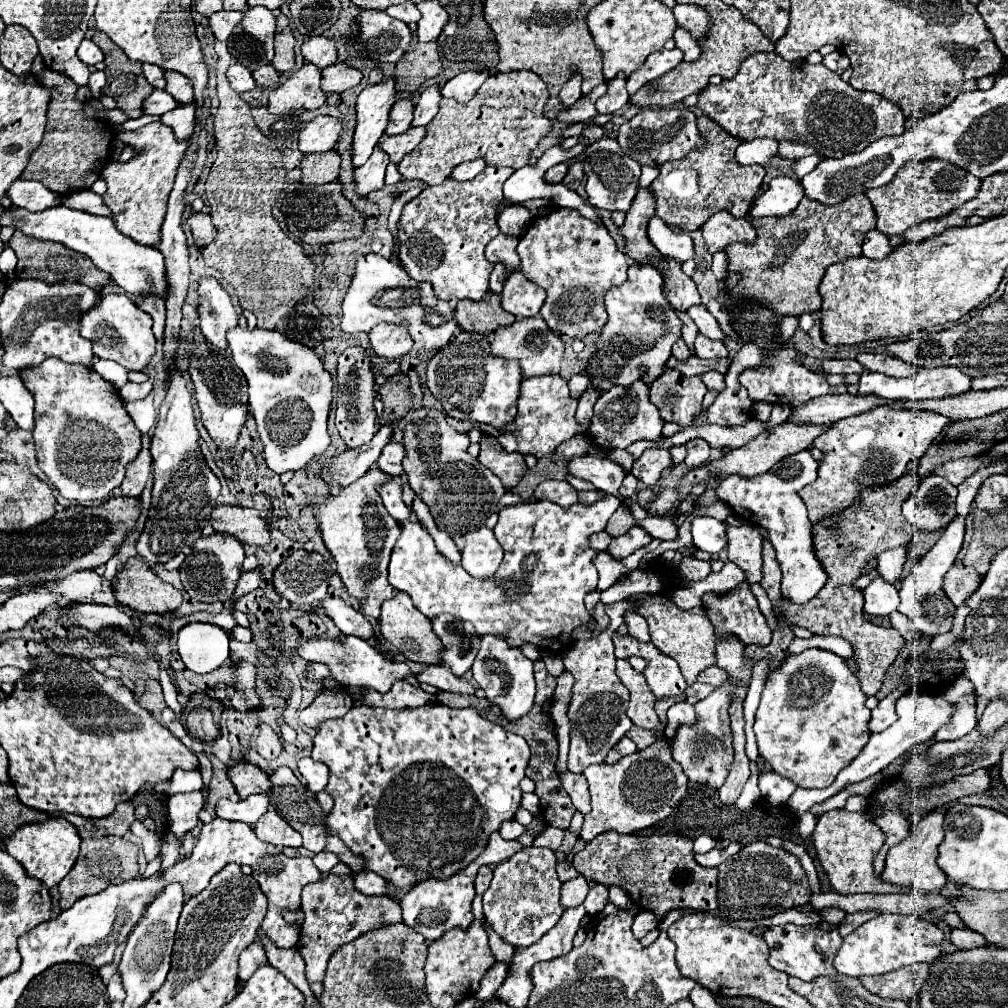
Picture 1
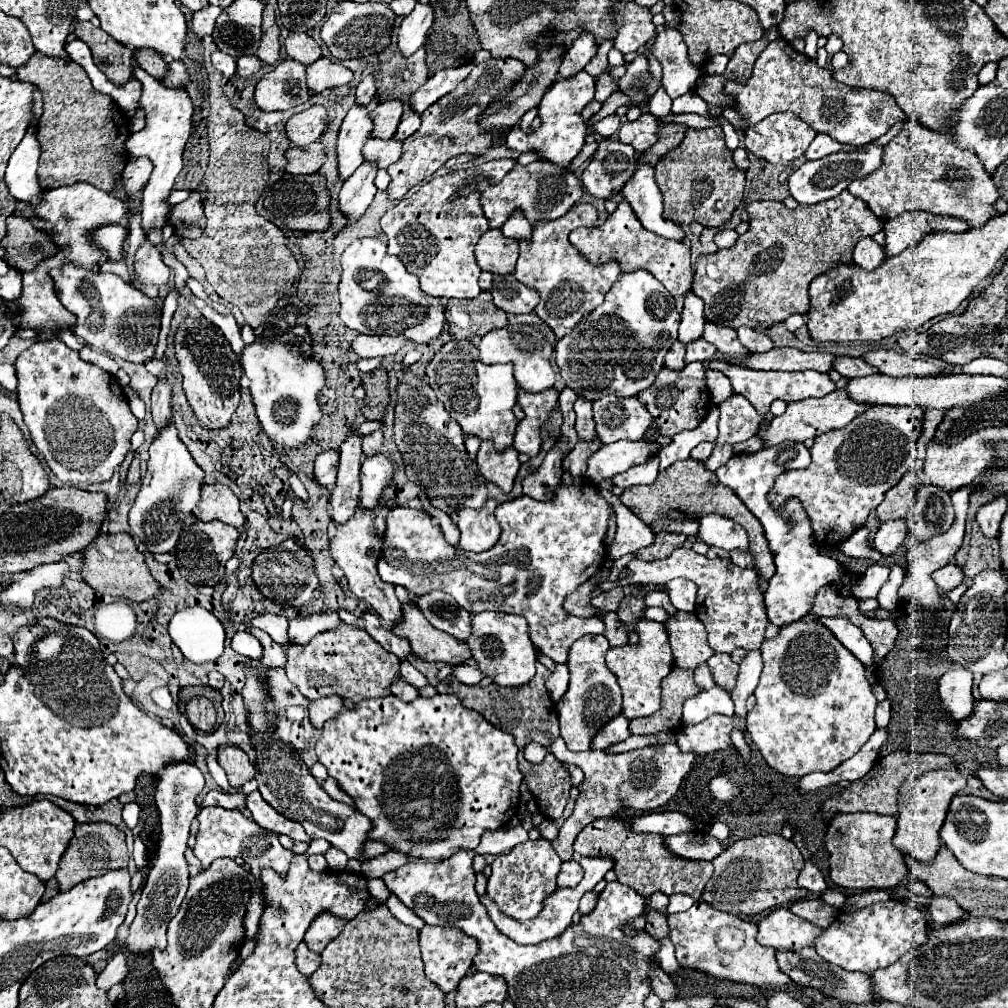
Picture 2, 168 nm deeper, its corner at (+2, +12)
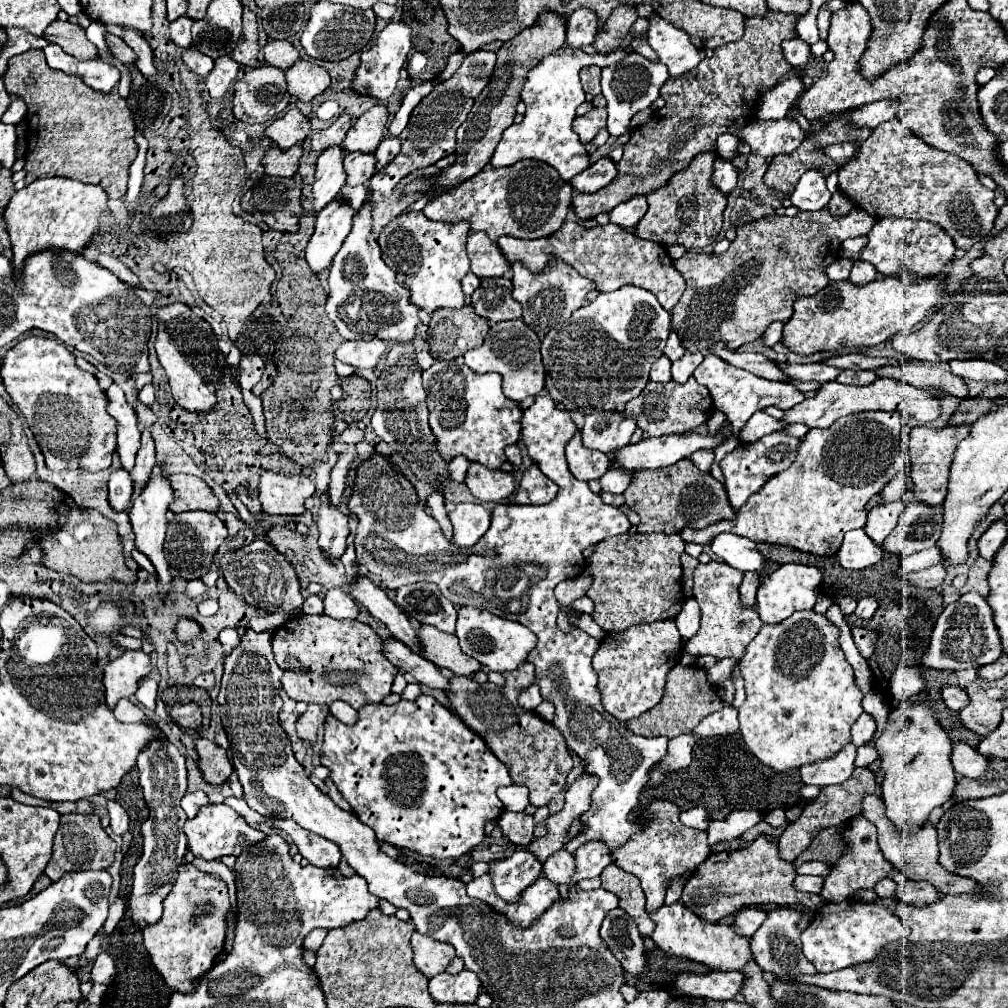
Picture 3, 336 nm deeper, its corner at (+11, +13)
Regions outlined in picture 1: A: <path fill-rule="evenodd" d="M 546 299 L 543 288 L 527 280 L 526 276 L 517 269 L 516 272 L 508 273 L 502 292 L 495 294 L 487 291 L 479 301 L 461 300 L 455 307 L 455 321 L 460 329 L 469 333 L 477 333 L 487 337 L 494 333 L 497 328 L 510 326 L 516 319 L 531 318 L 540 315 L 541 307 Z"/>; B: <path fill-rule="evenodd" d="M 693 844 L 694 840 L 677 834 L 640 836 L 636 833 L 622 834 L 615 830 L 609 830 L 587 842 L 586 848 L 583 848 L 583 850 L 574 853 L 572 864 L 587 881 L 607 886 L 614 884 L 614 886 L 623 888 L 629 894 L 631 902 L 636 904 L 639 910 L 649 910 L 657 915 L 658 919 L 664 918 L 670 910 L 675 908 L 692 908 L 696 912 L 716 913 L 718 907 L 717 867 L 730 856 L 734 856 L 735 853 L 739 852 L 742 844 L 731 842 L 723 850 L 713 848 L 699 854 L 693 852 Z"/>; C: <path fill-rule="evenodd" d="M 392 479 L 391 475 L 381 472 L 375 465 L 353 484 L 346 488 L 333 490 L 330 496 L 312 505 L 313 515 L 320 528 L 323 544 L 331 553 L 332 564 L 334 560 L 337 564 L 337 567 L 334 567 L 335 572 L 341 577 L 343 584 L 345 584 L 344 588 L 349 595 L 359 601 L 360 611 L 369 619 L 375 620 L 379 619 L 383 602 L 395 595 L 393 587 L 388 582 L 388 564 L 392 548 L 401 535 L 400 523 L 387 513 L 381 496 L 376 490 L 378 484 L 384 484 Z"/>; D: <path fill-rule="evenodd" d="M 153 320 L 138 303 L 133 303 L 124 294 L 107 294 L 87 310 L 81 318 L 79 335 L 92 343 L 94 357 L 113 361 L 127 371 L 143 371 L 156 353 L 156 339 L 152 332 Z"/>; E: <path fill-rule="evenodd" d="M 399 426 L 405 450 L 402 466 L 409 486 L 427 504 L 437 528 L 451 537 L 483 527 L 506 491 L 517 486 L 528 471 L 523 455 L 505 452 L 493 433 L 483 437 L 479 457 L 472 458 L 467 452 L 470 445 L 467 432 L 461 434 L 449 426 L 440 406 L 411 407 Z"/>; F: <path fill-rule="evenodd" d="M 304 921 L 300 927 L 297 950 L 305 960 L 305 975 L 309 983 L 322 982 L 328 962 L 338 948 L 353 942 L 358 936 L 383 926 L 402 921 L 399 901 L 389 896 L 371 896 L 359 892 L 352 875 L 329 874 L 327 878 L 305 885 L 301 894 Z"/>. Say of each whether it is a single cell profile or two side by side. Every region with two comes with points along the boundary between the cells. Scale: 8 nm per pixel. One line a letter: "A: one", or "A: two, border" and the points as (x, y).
A: two, border (500, 294), (500, 305), (515, 319)
B: two, border (694, 853), (692, 857), (700, 865), (716, 868)
C: one
D: one
E: two, border (477, 458), (480, 463), (498, 477), (506, 490)
F: one

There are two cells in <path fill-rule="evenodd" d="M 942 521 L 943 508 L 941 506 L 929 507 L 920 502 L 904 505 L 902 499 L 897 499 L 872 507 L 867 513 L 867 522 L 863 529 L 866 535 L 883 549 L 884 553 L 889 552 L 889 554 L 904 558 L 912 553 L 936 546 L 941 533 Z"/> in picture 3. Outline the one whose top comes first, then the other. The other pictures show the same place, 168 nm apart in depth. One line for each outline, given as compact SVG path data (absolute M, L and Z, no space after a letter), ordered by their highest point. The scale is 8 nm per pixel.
M902 499L882 502L872 507L867 513L867 522L863 528L866 535L880 546L896 527L905 507Z
M920 502L906 505L896 527L884 539L880 548L883 552L908 557L923 549L936 546L941 533L943 508L929 507Z

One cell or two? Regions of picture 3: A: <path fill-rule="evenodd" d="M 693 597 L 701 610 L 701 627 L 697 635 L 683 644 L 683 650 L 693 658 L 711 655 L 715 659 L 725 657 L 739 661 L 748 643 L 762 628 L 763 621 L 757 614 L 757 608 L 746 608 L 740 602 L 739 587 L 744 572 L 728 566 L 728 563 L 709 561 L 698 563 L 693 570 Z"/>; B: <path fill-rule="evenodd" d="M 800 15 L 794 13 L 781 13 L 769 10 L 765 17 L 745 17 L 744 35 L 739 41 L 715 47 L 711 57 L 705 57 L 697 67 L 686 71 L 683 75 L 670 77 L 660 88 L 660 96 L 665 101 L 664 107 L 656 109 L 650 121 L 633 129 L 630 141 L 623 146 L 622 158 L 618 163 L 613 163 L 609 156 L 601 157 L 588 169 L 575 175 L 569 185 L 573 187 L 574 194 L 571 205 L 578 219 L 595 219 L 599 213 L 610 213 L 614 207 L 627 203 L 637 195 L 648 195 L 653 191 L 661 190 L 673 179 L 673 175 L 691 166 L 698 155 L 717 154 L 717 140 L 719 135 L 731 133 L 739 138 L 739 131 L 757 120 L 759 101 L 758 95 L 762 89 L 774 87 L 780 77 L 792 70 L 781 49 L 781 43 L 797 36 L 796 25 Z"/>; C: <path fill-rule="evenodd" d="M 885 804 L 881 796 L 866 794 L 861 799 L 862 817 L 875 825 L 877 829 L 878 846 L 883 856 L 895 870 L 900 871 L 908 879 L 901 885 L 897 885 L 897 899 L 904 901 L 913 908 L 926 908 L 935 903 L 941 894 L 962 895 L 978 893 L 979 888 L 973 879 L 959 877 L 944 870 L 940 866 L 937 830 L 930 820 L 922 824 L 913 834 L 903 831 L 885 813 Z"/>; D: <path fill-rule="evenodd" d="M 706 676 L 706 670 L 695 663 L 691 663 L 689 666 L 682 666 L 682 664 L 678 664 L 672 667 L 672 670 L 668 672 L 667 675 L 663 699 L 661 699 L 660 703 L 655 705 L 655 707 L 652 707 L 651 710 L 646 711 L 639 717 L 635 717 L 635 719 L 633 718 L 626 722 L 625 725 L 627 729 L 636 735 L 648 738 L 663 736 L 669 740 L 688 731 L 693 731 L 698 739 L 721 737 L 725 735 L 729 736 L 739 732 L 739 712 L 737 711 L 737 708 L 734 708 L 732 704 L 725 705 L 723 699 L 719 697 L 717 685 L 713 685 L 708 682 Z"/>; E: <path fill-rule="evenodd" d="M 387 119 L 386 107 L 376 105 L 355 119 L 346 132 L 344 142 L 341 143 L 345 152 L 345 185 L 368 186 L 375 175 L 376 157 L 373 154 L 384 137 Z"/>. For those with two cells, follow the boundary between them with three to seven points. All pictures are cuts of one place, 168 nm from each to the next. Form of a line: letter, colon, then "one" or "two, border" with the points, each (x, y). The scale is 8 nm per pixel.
A: one
B: two, border (616, 164), (615, 177), (601, 189), (594, 193), (574, 193)
C: two, border (908, 878), (927, 881), (940, 894)
D: two, border (725, 705), (720, 710), (708, 714), (693, 730)
E: two, border (345, 154), (356, 150), (361, 153), (372, 154)

